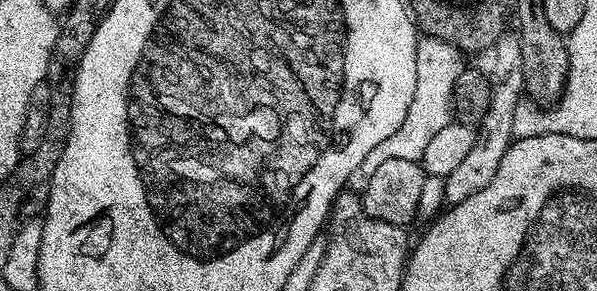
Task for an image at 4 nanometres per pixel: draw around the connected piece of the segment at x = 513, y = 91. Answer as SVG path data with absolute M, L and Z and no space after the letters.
M504 33L495 46L489 52L491 58L491 71L489 70L489 82L491 85L491 100L487 106L481 122L477 127L475 144L469 153L461 160L461 165L453 169L444 181L444 197L448 204L454 205L465 201L465 197L473 197L497 173L497 165L501 165L501 157L510 149L513 136L513 109L524 98L523 90L523 66L521 65L521 49L519 48L519 36L515 33Z

